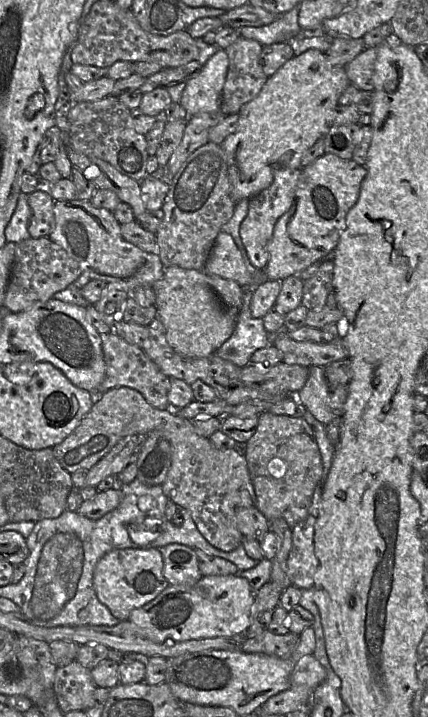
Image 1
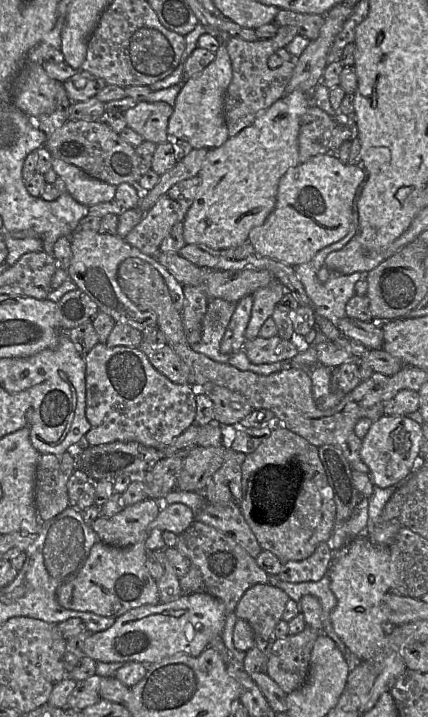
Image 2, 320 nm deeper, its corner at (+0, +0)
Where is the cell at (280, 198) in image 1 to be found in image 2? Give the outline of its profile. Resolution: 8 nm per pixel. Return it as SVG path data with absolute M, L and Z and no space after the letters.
M251 295L243 297L236 304L235 311L220 343L220 351L223 354L233 355L243 351L247 341L244 334L249 323L252 305Z

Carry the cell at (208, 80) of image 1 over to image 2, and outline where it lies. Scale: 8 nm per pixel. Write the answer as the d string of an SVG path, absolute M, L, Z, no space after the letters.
M225 44L215 52L215 58L203 71L182 82L168 123L169 137L188 142L193 149L214 149L230 137L224 118L224 97L232 79L232 67Z

